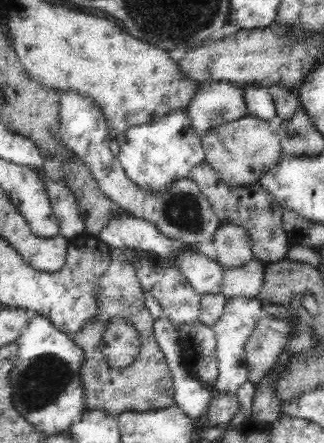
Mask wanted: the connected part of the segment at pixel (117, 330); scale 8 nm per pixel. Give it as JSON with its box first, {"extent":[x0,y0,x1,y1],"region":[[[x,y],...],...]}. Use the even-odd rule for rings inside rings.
{"extent":[101,316,140,369],"region":[[[113,316],[107,323],[101,353],[110,369],[130,367],[140,350],[139,333],[122,316]]]}

